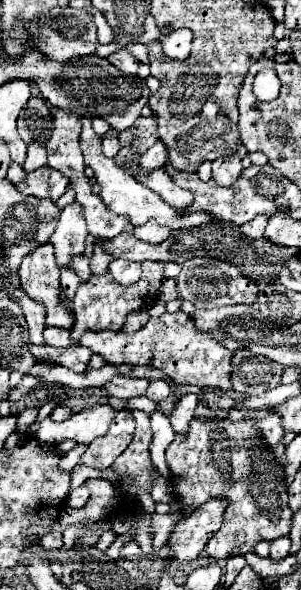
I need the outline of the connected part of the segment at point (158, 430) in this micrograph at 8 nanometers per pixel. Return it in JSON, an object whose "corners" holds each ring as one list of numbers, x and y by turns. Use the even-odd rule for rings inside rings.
{"corners":[[159,410,151,412,149,418,151,418,151,428,153,428,153,442,149,446,151,462,167,480,171,480,167,464,165,464,165,450,167,450,167,444,171,444,173,426,171,426,169,418,163,412,159,412]]}

